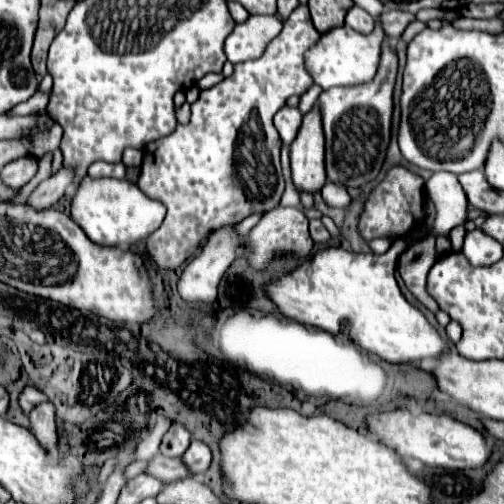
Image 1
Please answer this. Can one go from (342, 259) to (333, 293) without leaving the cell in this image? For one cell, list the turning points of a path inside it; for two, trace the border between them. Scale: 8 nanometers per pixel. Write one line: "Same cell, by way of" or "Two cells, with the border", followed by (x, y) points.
Same cell, by way of (339, 276)

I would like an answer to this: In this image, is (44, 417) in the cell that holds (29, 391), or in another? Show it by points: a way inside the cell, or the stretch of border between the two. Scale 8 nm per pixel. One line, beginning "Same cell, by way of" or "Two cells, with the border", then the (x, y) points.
Two cells, with the border (29, 413), (35, 407), (38, 407), (40, 404), (49, 401)

